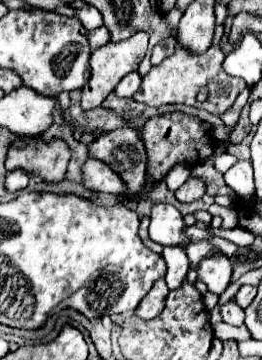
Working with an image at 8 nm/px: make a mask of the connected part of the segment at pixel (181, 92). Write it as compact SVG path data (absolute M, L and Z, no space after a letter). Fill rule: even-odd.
M223 27L215 29L215 37L213 37L213 45L209 47L209 51L201 53L201 55L193 55L189 51L185 51L183 47L177 47L175 53L171 57L167 57L161 65L153 67L145 77L143 83L137 91L137 95L133 95L135 101L149 105L149 107L161 107L161 105L189 105L189 107L197 107L197 109L205 109L211 115L221 115L225 113L235 97L245 89L245 81L239 81L239 77L231 77L223 71L221 63L225 59L225 53L219 47L223 35ZM201 87L209 87L209 99L205 103L197 103L197 93Z

